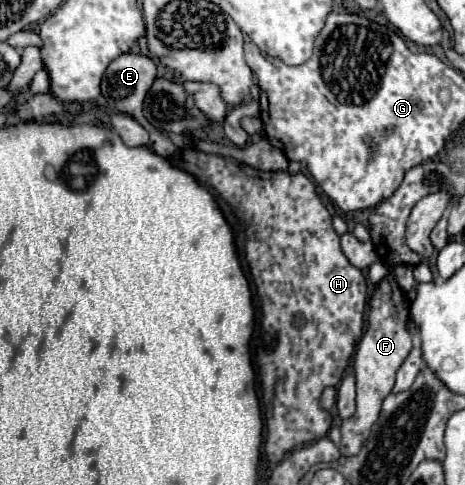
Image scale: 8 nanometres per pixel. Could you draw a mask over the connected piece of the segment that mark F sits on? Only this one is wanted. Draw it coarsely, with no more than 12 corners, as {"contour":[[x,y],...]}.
{"contour":[[387,275],[355,353],[357,411],[341,455],[357,455],[413,339],[409,299]]}

